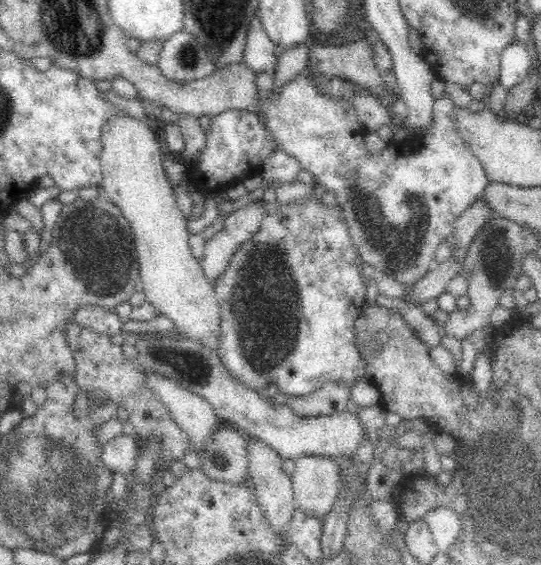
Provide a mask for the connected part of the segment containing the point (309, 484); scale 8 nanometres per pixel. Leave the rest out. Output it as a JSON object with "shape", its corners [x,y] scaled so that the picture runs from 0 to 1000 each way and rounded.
{"shape":[[[595,805],[547,811],[538,858],[549,896],[601,920],[627,878],[630,835],[623,816]]]}

